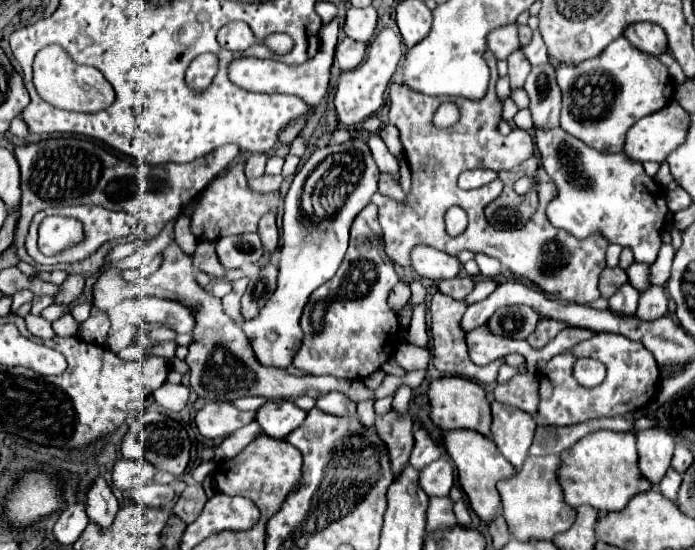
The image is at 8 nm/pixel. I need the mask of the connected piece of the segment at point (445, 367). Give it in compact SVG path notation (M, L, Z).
M436 292L432 296L432 302L430 302L430 316L432 316L432 324L430 324L430 330L432 330L432 362L434 362L434 366L440 372L462 376L462 378L474 380L478 384L492 384L492 382L496 382L500 362L498 364L488 364L484 368L480 368L474 362L470 362L468 348L466 348L466 332L464 332L464 328L460 324L466 308L468 308L468 304L458 302L458 300L454 300L454 298L450 298L450 296L442 294L442 292Z

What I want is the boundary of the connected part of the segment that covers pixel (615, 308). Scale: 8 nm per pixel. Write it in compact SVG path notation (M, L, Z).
M624 284L624 288L618 288L618 292L608 300L608 310L620 314L620 316L634 316L636 304L638 304L638 292L630 284Z

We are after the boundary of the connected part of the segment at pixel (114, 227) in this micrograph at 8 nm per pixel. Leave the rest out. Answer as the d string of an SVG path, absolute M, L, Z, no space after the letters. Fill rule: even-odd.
M70 206L70 208L48 208L48 210L42 210L42 212L36 212L32 222L30 222L30 230L28 230L28 236L26 236L26 250L28 254L38 262L38 264L58 264L58 262L78 262L78 260L84 260L86 256L94 254L98 246L102 246L104 242L108 240L116 240L116 238L124 238L132 232L136 232L138 228L138 220L132 216L132 214L114 214L112 210L106 210L102 206ZM50 214L62 214L62 216L70 216L70 218L80 218L82 220L82 228L84 228L84 238L82 242L78 242L76 246L72 248L66 248L64 252L56 254L56 256L44 256L40 250L30 250L30 244L36 242L36 232L38 232L38 224L42 222L42 218L50 216Z

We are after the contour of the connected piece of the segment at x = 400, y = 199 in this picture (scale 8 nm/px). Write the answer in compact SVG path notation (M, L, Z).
M380 174L380 180L378 180L378 192L392 198L394 202L398 204L404 204L406 202L406 194L402 192L402 188L392 180L392 176L384 176Z

